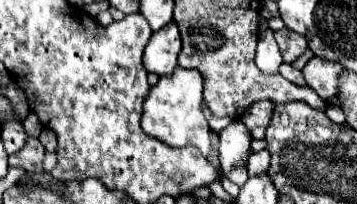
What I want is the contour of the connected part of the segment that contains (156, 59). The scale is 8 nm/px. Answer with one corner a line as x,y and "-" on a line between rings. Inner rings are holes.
174,21
162,27
160,31
154,31
144,51
146,71
156,75
170,75
176,67
180,47
182,47
182,41

